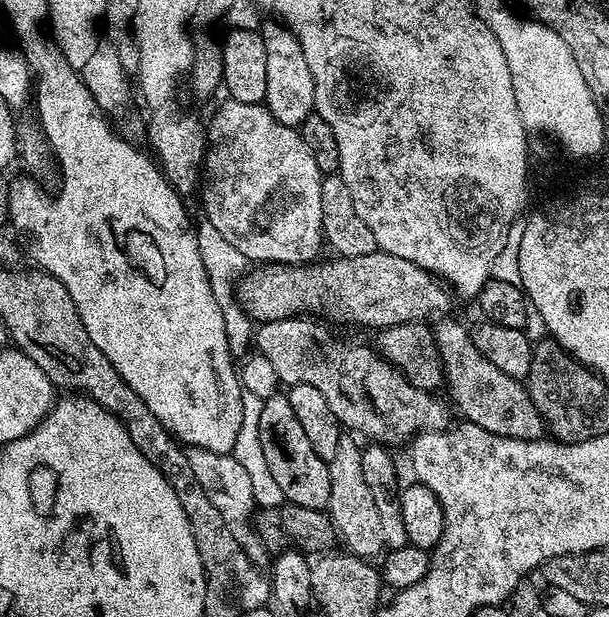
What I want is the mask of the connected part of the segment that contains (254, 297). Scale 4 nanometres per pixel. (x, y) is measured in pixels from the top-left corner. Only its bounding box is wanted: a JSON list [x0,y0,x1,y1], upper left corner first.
[236,251,452,331]

